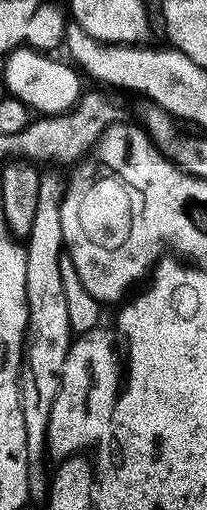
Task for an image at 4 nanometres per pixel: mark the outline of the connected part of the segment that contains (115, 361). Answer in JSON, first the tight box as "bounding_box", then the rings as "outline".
{"bounding_box":[47,327,123,463],"outline":[[[105,327],[82,333],[69,347],[61,372],[59,395],[51,407],[51,419],[47,427],[48,456],[60,463],[67,457],[78,456],[88,445],[104,442],[109,436],[109,425],[113,421],[113,408],[123,384],[123,365],[113,346],[114,334]]]}

